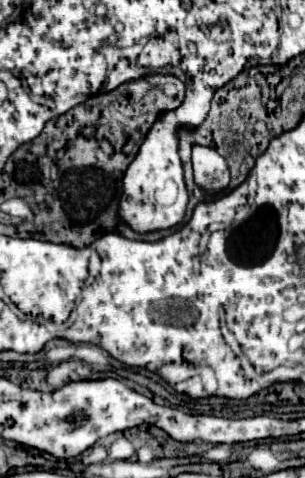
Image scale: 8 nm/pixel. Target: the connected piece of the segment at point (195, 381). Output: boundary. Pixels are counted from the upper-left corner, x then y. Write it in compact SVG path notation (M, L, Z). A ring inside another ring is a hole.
M192 376L192 378L176 384L176 392L188 394L190 398L206 398L206 390L202 386L202 378L200 376Z

